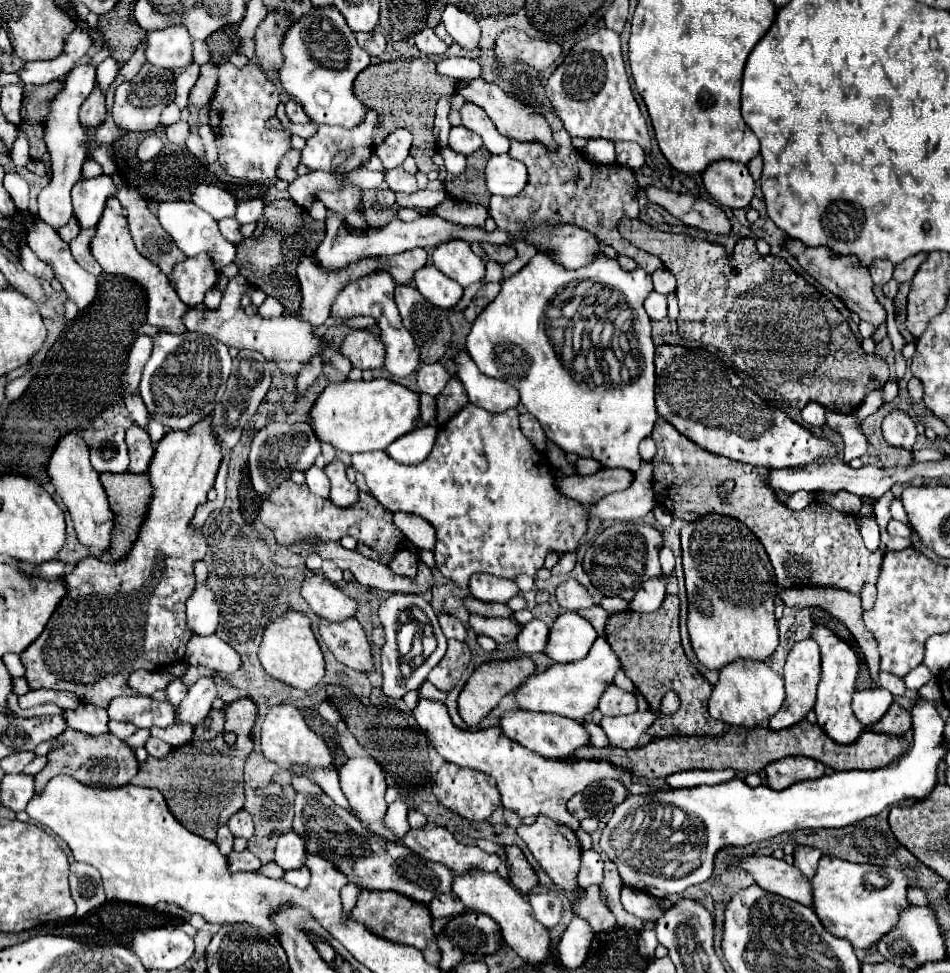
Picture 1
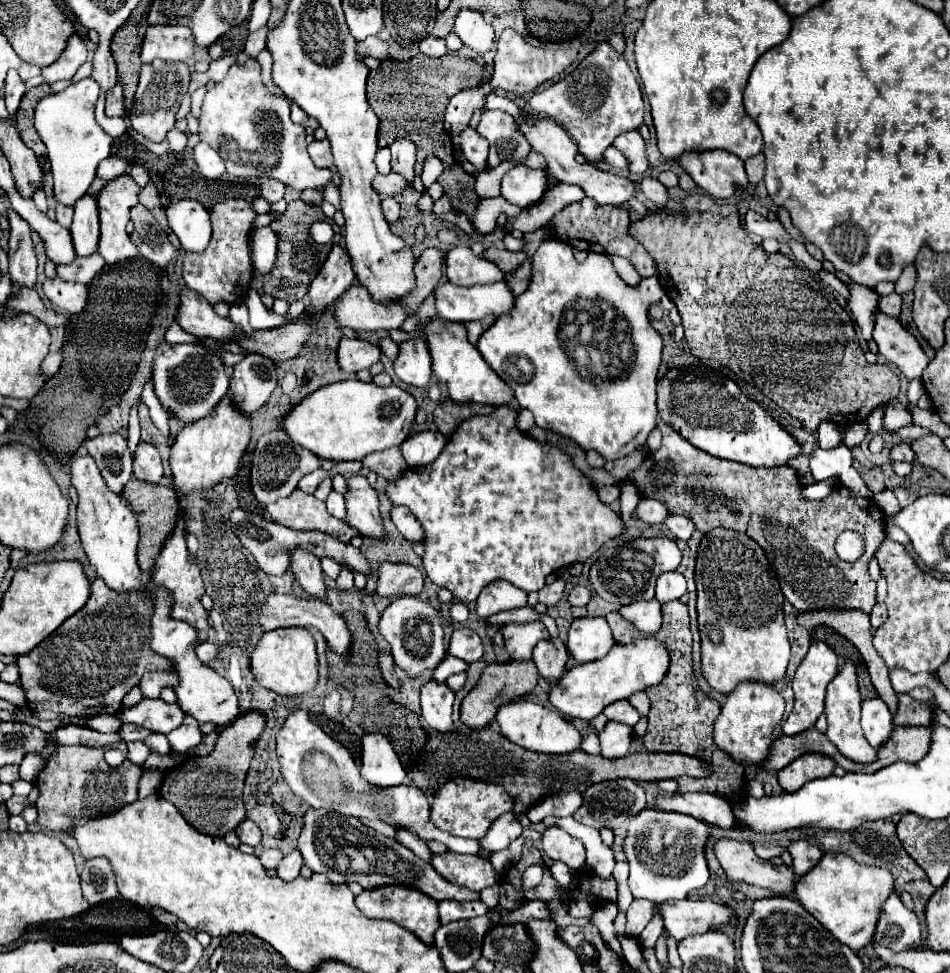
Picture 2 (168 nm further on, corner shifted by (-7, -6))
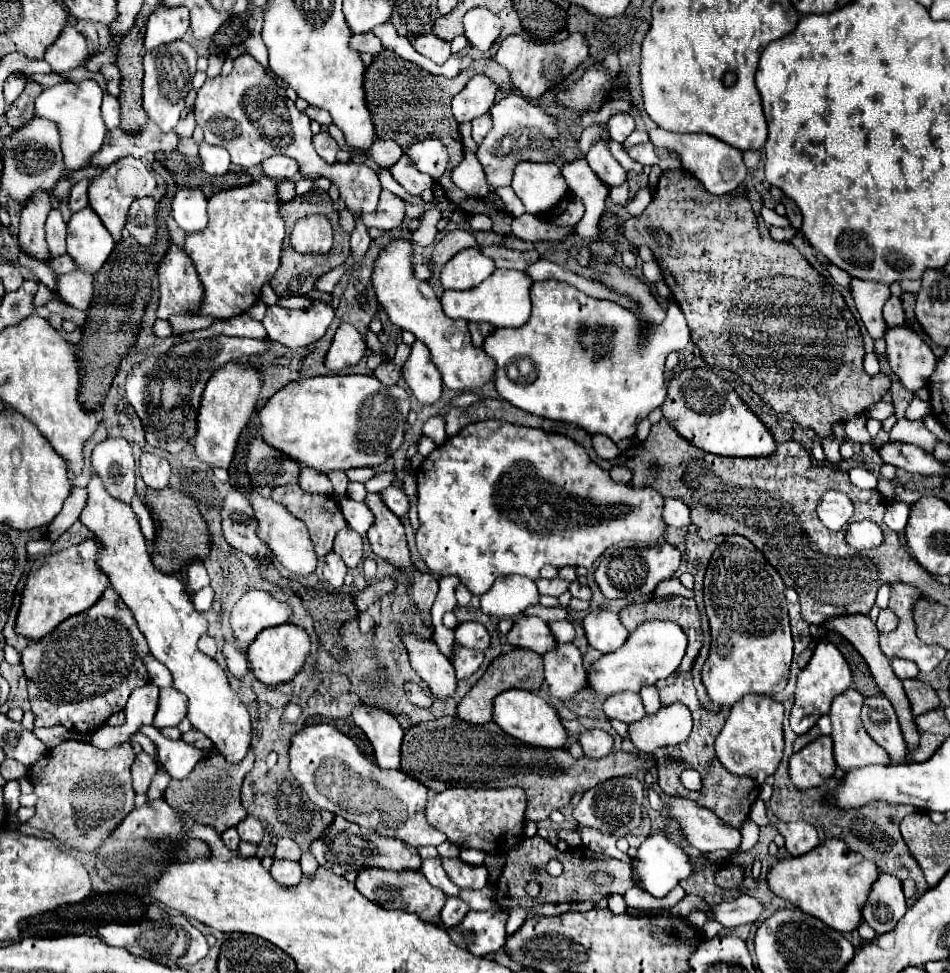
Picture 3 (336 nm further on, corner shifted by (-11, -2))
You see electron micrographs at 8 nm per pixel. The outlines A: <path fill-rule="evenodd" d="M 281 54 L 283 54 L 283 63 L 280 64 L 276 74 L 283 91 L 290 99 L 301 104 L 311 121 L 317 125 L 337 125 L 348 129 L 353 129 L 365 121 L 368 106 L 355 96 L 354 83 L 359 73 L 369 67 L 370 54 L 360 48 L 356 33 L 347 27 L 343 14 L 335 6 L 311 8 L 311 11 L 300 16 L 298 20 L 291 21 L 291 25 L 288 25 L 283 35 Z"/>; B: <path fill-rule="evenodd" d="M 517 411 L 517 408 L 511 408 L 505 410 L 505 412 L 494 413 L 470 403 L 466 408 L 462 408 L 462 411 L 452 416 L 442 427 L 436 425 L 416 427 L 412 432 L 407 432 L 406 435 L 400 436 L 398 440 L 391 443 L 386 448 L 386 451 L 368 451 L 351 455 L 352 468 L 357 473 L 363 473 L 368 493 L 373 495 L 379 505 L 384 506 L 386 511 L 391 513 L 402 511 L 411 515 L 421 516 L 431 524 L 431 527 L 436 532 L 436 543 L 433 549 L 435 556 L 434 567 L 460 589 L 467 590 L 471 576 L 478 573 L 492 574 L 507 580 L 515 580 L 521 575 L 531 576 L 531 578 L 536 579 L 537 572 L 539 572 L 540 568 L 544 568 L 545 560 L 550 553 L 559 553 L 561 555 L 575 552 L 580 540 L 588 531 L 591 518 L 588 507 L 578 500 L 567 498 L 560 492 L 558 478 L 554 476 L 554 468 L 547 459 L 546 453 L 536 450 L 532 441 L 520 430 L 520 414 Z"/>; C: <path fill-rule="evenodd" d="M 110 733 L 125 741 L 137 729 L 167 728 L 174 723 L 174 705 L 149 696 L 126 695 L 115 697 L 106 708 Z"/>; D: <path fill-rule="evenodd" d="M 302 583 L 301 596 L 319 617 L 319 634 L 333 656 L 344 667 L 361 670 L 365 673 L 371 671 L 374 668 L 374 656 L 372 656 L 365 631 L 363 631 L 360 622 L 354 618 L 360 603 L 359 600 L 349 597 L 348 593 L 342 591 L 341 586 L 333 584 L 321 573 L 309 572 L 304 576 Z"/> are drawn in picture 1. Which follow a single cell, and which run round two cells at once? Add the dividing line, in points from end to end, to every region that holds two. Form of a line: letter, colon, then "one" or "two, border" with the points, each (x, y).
A: one
B: two, border (438, 427), (430, 452), (418, 463), (400, 463), (392, 459), (386, 453), (386, 450)
C: two, border (110, 721), (128, 721), (138, 728)
D: two, border (319, 617), (322, 616), (330, 620), (353, 617)

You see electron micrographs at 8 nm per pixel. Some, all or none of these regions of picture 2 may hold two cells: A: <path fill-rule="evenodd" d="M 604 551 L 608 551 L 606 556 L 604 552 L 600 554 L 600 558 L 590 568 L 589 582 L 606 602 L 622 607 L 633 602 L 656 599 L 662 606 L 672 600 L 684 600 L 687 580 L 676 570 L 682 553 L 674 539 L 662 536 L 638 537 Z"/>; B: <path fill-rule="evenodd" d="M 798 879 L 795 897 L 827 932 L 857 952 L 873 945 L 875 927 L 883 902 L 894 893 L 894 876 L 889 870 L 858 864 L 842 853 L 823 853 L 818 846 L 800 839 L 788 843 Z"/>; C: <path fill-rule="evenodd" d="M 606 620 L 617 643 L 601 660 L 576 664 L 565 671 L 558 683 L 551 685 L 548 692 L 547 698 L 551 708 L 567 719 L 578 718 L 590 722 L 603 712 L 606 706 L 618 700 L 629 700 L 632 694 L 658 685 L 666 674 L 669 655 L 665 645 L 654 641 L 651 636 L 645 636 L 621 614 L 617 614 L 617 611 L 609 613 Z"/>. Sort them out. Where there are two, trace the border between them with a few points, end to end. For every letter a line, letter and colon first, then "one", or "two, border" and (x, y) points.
A: two, border (675, 570), (663, 572), (656, 579), (654, 598)
B: two, border (823, 853), (817, 864), (798, 878)
C: two, border (646, 636), (629, 643), (617, 643)

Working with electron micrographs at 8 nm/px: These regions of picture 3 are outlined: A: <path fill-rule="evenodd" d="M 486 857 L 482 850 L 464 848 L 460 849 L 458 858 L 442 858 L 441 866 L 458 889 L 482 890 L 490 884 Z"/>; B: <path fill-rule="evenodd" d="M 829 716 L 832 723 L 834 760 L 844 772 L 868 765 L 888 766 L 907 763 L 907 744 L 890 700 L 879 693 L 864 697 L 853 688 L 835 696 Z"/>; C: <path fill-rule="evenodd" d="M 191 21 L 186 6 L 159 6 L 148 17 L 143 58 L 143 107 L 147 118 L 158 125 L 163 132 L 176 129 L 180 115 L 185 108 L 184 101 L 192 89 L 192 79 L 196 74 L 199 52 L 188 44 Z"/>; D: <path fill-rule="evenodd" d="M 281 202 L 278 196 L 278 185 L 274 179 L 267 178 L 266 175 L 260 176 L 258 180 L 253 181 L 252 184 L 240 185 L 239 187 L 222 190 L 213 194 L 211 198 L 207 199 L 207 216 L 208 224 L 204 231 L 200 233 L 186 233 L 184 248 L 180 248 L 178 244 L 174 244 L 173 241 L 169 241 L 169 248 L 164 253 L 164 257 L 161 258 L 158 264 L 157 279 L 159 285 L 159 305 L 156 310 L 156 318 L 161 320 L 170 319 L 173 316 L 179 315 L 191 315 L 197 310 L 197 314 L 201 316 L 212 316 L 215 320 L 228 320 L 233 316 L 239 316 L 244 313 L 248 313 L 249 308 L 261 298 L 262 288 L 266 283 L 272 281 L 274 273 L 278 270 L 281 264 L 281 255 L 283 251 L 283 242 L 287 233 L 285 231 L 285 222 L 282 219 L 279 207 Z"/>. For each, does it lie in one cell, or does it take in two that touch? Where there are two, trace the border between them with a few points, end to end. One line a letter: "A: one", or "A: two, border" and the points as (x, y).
A: two, border (457, 858), (467, 864), (484, 865)
B: two, border (865, 697), (860, 711), (861, 724), (869, 737), (889, 755), (891, 762)
C: two, border (185, 39), (178, 38), (146, 51)
D: two, border (183, 248), (193, 263), (203, 289), (201, 302), (197, 310)

